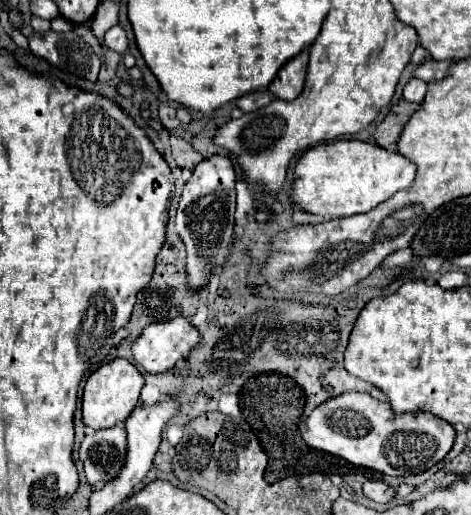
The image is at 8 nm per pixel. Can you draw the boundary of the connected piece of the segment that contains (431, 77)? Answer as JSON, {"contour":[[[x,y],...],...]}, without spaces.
{"contour":[[[427,59],[427,61],[423,61],[415,69],[415,77],[423,79],[425,83],[429,83],[429,81],[441,81],[443,77],[447,77],[449,65],[451,65],[449,61],[433,61],[433,59]]]}

